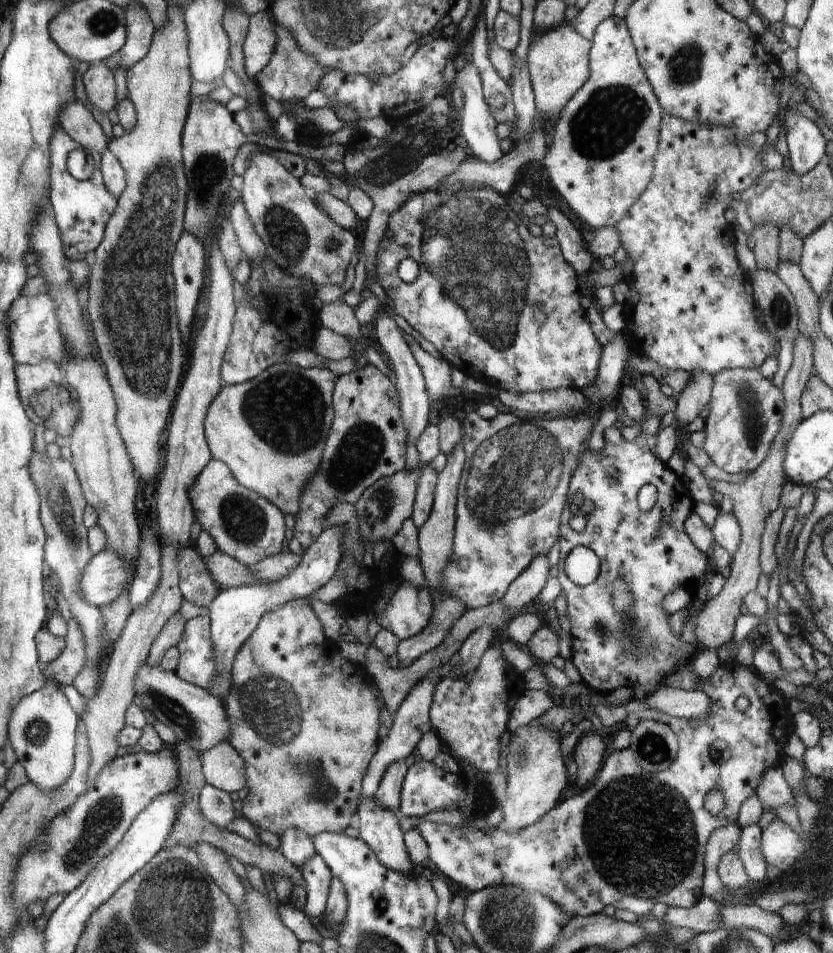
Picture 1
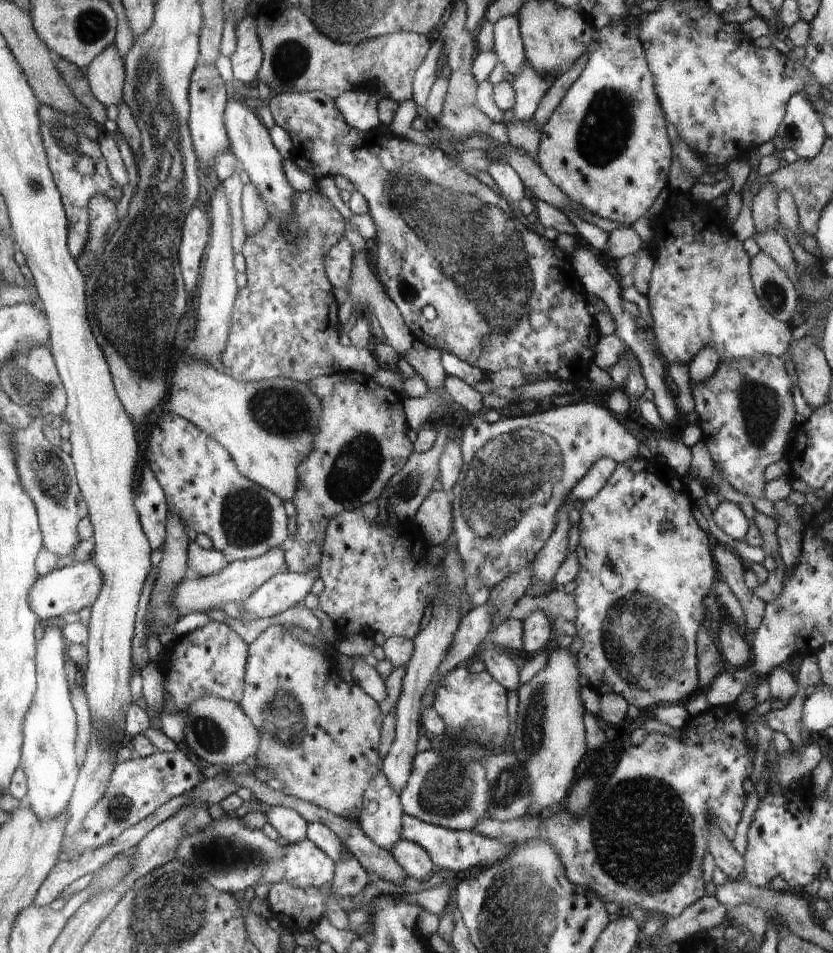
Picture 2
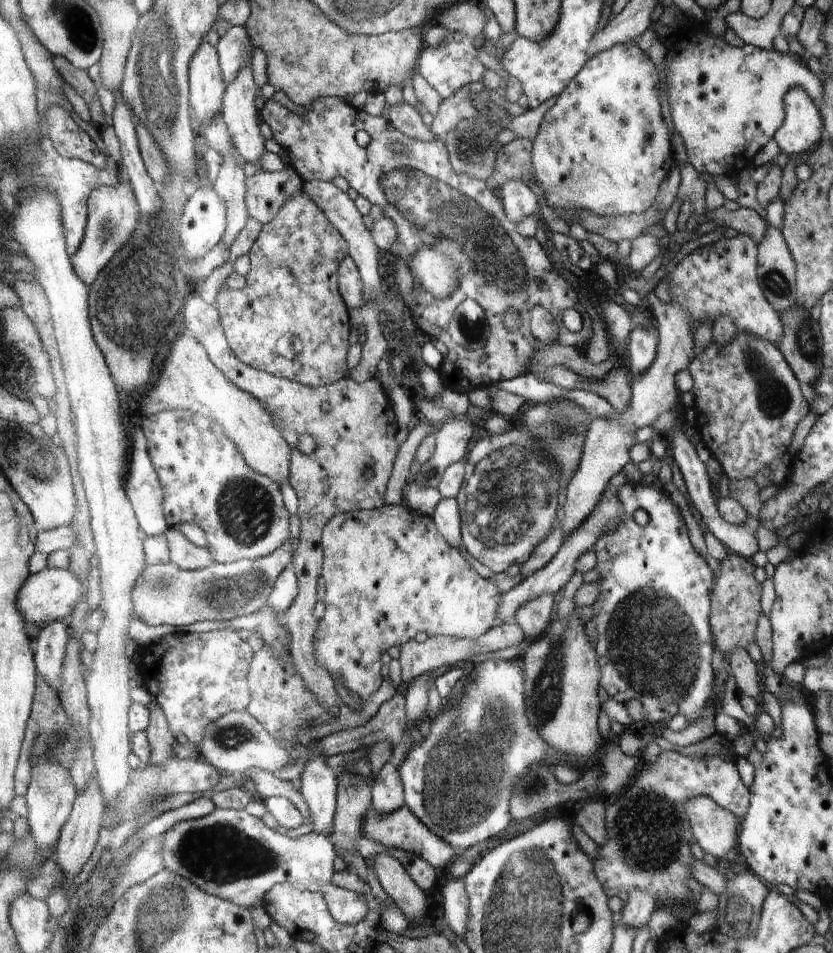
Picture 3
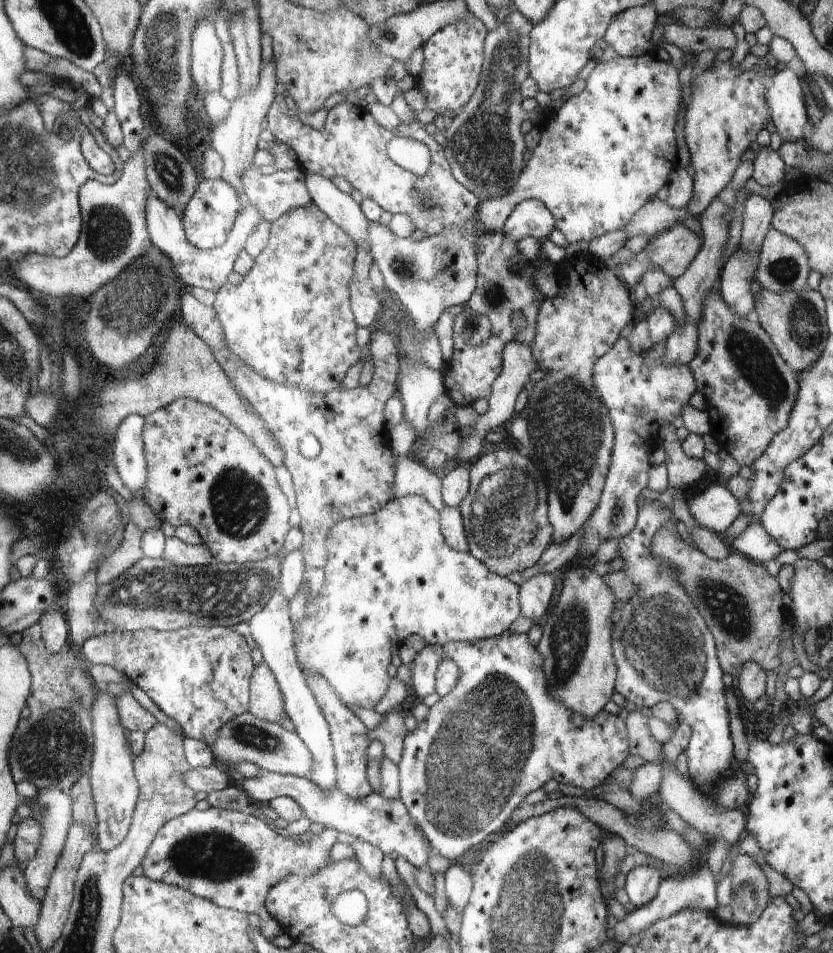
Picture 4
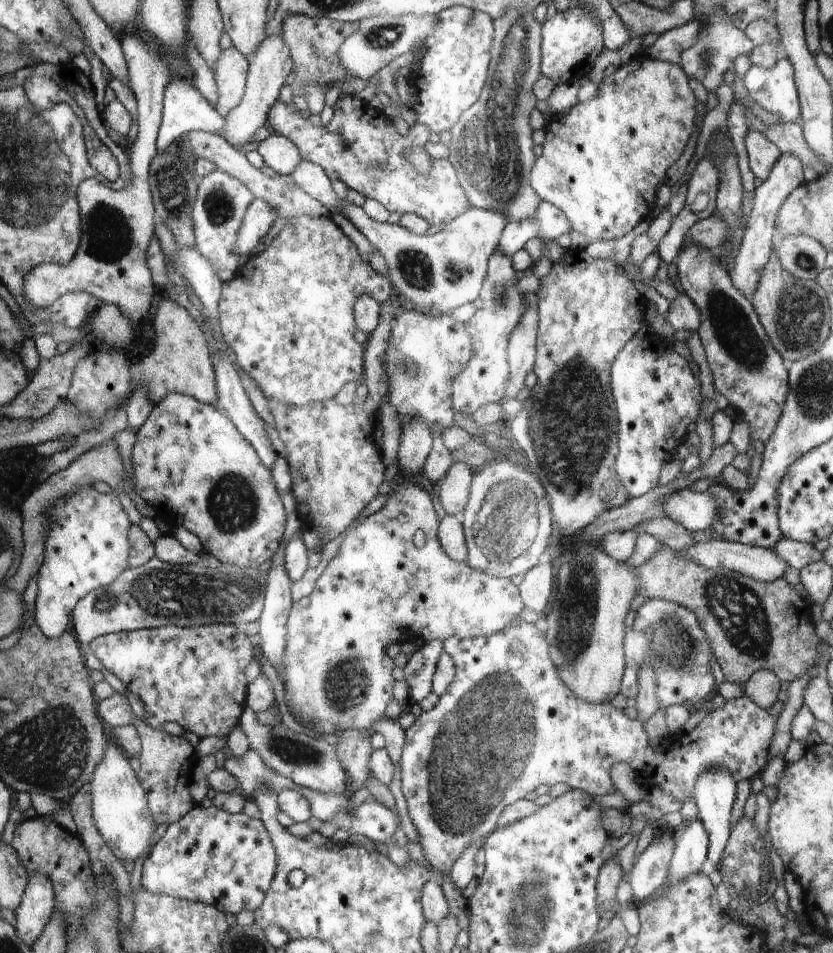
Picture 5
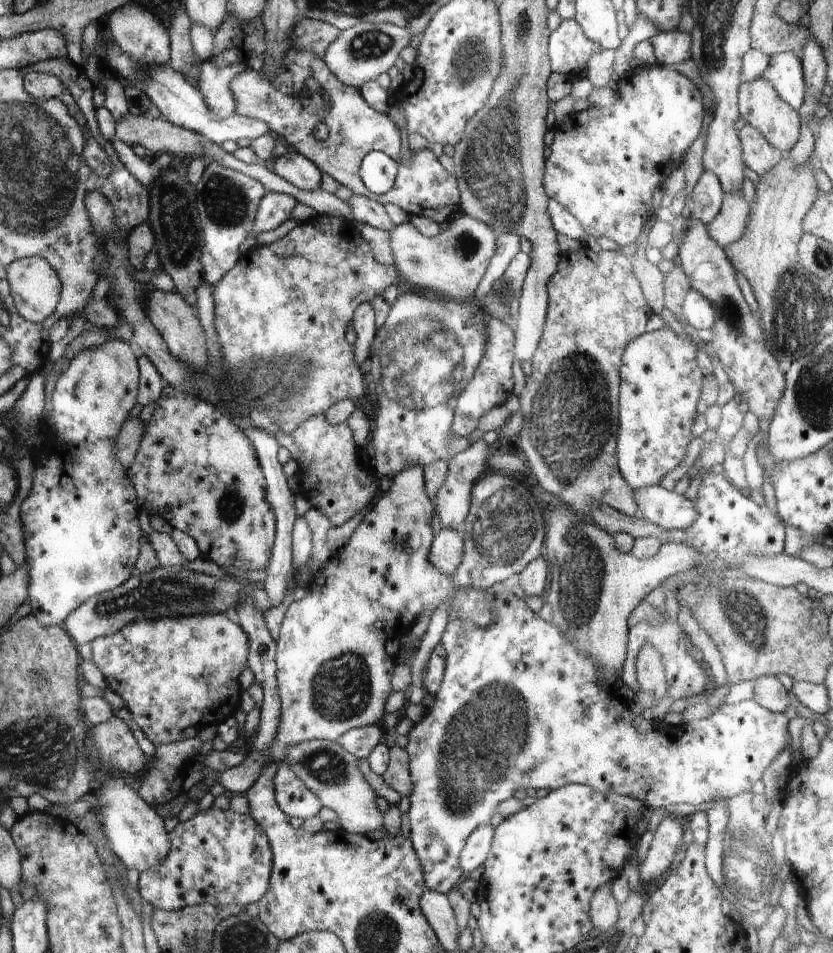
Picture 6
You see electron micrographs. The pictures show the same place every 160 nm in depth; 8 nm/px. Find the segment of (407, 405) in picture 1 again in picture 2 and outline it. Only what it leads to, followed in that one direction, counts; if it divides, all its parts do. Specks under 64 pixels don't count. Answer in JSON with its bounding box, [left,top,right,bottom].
[340,249,413,356]

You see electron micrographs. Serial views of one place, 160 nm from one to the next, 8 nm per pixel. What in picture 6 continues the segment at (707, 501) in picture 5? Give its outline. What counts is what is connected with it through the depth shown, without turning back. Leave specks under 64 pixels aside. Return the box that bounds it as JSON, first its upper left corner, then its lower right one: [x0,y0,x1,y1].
[634,484,697,531]

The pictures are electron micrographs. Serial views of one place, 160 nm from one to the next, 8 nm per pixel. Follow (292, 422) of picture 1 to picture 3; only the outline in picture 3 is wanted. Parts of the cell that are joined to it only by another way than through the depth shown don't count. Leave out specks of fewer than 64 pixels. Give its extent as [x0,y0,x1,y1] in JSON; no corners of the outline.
[142,332,292,480]

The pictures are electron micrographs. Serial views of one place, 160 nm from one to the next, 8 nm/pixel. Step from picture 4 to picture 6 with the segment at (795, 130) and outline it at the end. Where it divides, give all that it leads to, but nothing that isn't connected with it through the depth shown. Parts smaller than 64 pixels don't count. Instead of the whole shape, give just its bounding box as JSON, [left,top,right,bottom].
[760,52,805,110]

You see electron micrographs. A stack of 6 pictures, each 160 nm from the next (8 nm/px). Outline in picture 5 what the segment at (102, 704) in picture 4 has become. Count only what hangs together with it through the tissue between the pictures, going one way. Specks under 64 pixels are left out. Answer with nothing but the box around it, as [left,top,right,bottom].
[89,738,158,863]

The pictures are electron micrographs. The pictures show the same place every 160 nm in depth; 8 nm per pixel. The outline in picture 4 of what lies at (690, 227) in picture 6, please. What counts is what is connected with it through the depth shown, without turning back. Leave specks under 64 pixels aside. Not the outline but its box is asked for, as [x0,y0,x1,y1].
[688,288,799,466]

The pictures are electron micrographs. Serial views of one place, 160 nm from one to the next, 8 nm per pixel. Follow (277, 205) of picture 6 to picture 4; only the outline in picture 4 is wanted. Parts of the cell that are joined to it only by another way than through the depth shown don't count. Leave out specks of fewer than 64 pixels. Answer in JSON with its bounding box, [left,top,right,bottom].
[146,192,263,292]

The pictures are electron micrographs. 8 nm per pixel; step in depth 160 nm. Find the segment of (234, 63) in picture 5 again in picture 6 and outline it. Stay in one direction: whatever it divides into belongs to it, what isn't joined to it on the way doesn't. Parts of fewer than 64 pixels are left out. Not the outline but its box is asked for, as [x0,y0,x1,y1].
[197,60,246,119]

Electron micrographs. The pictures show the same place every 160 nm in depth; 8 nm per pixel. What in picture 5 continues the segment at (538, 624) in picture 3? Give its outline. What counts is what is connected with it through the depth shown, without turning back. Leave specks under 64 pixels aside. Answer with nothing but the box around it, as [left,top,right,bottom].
[519,558,556,614]

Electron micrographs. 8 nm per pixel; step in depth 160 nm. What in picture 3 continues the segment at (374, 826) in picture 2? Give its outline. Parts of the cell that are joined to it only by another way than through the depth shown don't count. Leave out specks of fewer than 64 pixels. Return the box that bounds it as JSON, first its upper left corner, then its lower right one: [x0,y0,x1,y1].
[371,761,404,813]

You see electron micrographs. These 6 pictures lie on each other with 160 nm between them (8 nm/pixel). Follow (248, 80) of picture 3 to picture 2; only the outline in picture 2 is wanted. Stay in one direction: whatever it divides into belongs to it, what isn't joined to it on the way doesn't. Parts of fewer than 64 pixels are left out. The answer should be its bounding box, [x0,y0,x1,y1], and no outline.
[224,90,295,220]

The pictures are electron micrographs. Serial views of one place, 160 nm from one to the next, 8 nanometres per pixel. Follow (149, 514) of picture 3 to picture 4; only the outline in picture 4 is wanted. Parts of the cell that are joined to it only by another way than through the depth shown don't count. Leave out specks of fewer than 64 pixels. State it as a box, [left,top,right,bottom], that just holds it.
[112,414,147,498]

